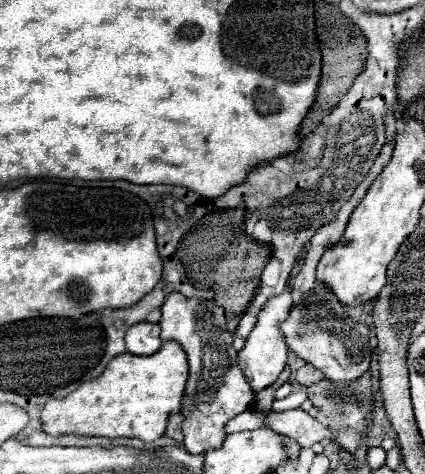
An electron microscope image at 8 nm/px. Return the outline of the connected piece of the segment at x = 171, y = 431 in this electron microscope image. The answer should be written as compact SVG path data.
M176 414L176 416L170 416L170 420L168 420L168 426L166 426L166 432L164 432L164 436L168 436L168 438L174 438L174 440L178 440L178 442L182 442L182 430L180 430L180 422L182 422L182 414Z

